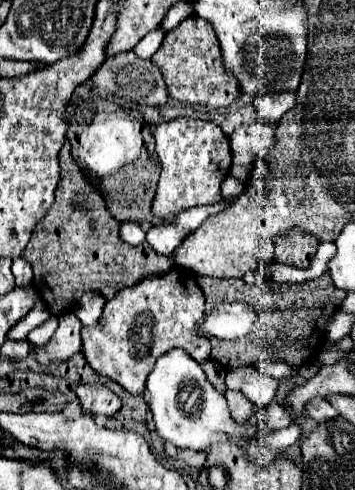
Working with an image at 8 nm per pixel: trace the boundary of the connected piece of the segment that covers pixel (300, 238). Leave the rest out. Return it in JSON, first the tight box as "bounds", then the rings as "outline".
{"bounds":[274,229,318,267],"outline":[[[288,229],[274,239],[274,261],[294,267],[308,267],[316,253],[318,239],[300,229]]]}

